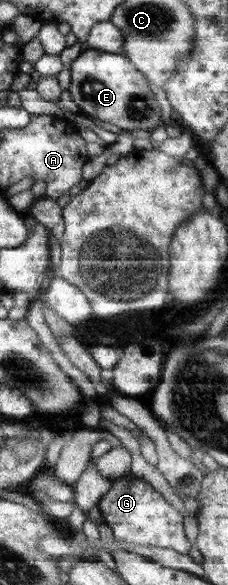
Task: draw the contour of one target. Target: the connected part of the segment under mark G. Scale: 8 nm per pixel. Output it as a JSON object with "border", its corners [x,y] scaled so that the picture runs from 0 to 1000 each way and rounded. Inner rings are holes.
{"border":[[[588,810],[478,819],[487,832],[430,856],[452,894],[491,904],[504,923],[614,933],[763,938],[825,949],[833,926],[807,916],[803,882],[658,826]]]}

